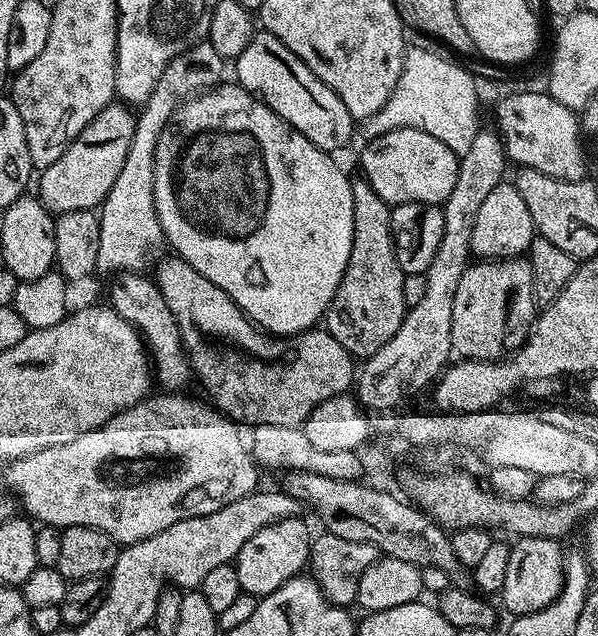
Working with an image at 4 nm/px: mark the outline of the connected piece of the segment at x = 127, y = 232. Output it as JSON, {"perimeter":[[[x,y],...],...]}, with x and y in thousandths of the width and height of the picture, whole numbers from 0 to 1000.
{"perimeter":[[[343,61],[321,71],[318,77],[291,90],[276,112],[269,112],[269,124],[263,124],[263,137],[237,160],[226,187],[226,206],[219,220],[216,244],[209,247],[209,263],[202,275],[196,275],[196,288],[182,294],[182,307],[174,313],[166,343],[166,393],[162,418],[167,425],[186,423],[191,417],[206,417],[207,425],[219,426],[239,404],[246,384],[266,373],[266,341],[259,336],[259,308],[256,307],[256,250],[263,219],[273,201],[284,195],[294,171],[321,149],[331,149],[343,140],[355,138],[375,126],[373,102],[376,91],[363,86],[363,80]]]}

